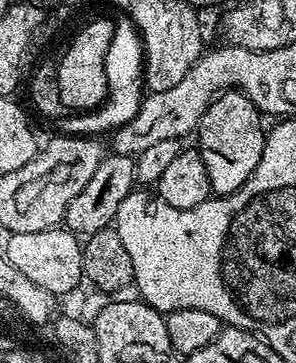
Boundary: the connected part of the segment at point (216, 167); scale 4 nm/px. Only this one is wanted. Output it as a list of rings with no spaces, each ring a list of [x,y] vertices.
[[[227,90],[217,95],[203,112],[195,131],[196,145],[207,168],[209,189],[214,195],[234,194],[255,172],[259,156],[263,156],[266,127],[261,127],[263,115],[255,108],[248,94]]]

